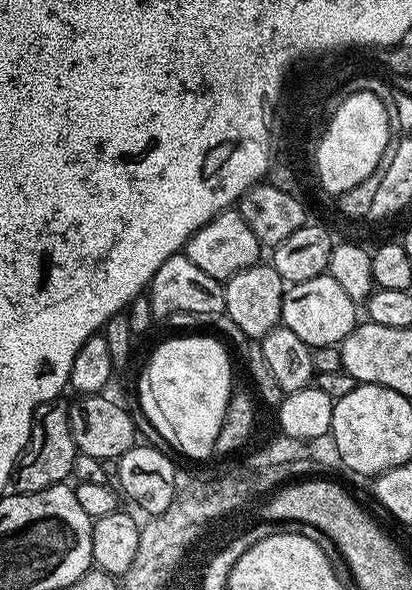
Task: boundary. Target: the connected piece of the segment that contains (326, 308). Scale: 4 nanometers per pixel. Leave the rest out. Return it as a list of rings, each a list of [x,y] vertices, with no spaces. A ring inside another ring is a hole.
[[[322,273],[313,279],[305,279],[296,285],[288,284],[284,288],[281,323],[289,331],[293,331],[293,335],[299,336],[306,345],[310,345],[312,350],[330,345],[338,347],[355,330],[355,309],[356,301],[345,295],[345,290],[338,285],[337,279],[333,279],[328,273]]]

